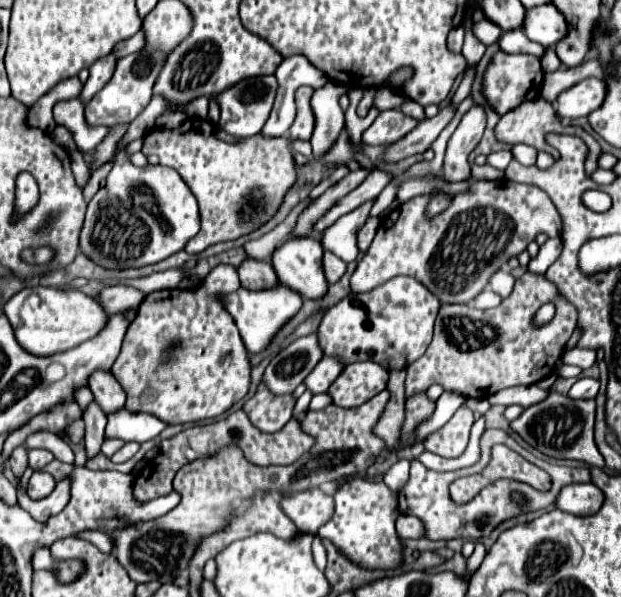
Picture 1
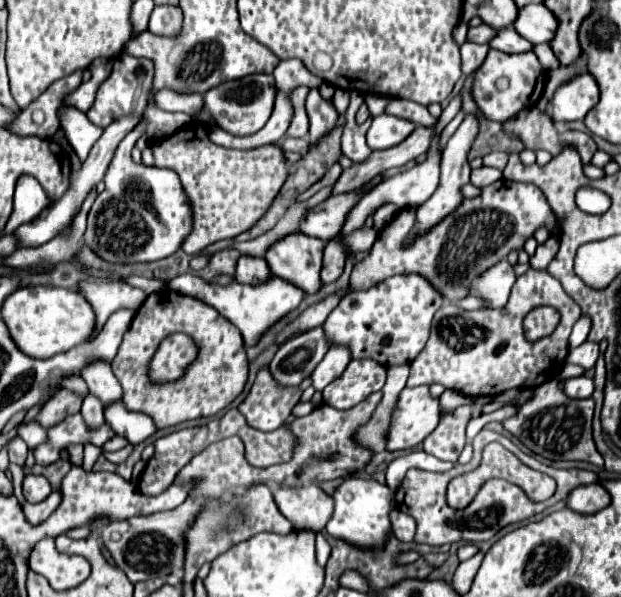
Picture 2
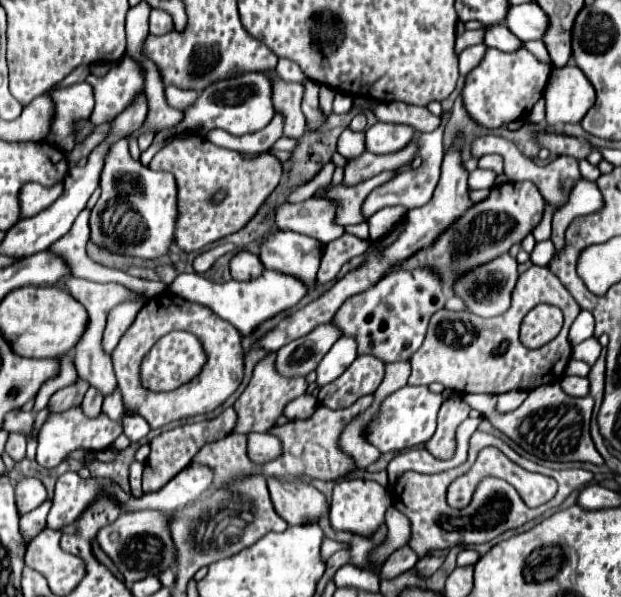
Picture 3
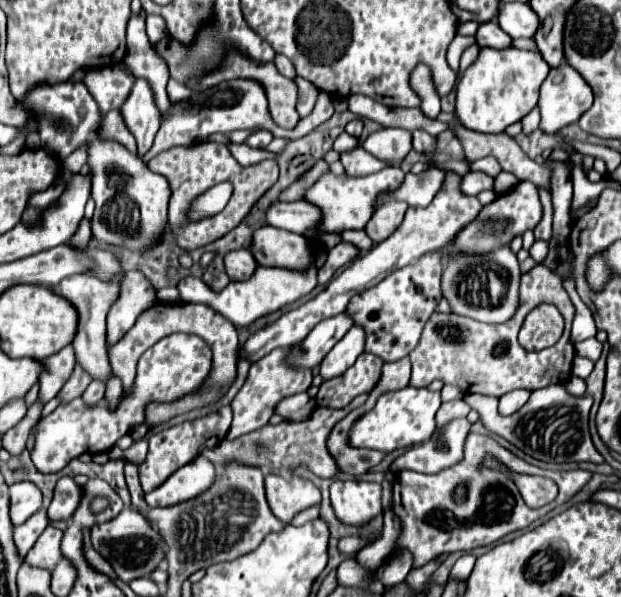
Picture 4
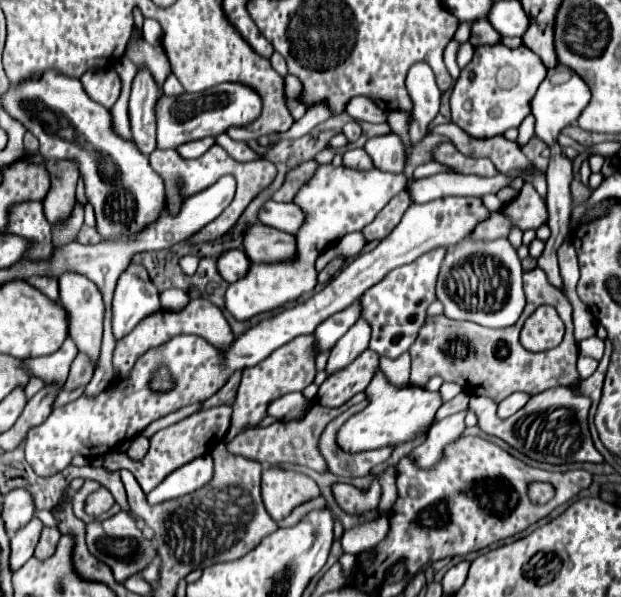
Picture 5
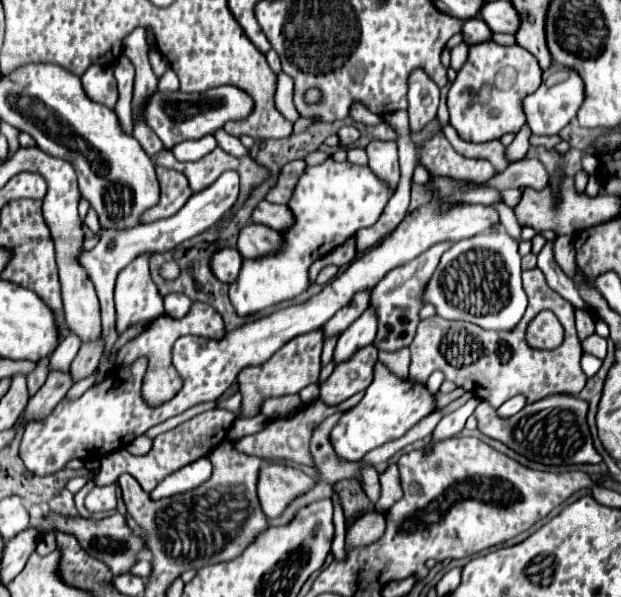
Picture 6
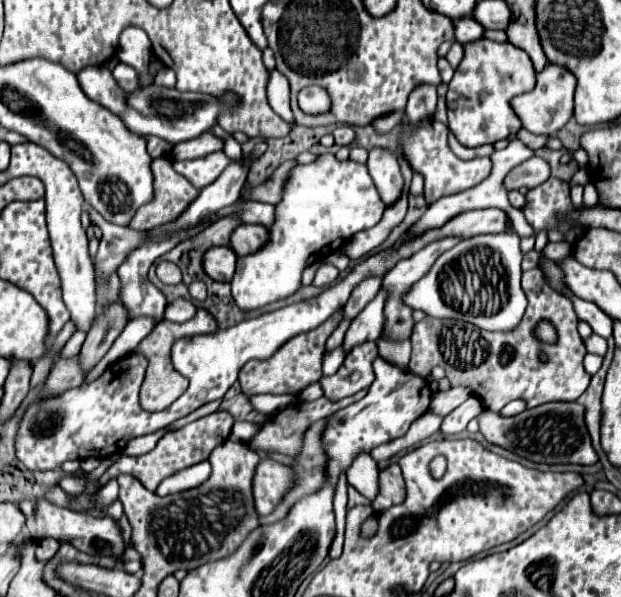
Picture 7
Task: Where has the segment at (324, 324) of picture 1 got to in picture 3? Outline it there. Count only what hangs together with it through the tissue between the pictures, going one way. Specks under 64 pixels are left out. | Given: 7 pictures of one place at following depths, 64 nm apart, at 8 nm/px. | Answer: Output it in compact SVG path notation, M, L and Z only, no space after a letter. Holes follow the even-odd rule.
M432 268L416 270L398 270L368 292L350 296L340 312L334 316L334 324L348 336L356 336L358 354L372 354L382 362L400 362L408 360L424 342L430 316L444 308L446 290L442 286L440 274Z

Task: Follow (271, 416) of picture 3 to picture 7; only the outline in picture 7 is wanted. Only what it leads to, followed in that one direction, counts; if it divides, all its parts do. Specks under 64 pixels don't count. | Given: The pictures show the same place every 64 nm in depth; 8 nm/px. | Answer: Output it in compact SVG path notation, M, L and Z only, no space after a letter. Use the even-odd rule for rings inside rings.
M340 312L328 320L328 324L320 324L316 332L306 332L304 336L294 336L288 340L288 344L280 346L280 352L272 356L272 360L250 360L240 370L240 384L242 392L246 396L254 394L296 394L298 390L306 388L308 384L314 384L322 376L322 354L326 350L326 340L340 324Z

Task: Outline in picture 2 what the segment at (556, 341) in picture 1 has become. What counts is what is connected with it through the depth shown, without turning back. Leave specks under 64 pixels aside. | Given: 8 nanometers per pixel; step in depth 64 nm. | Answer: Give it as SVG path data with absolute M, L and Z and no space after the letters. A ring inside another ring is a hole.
M530 268L526 274L518 276L518 280L512 288L510 300L502 310L486 310L486 312L472 310L472 312L468 312L454 304L444 304L432 320L430 338L428 338L424 350L410 364L410 378L408 378L406 386L414 388L414 386L422 386L422 384L430 386L430 384L438 382L444 388L462 392L466 396L494 396L494 394L502 394L510 388L536 388L536 386L556 378L560 368L564 366L566 356L568 356L568 336L570 336L574 322L580 318L580 314L582 314L580 306L564 292L564 288L560 286L560 282L554 276L550 276L546 270ZM544 304L558 308L558 312L562 314L562 320L552 336L530 344L524 338L522 320L532 310L532 306L544 306Z

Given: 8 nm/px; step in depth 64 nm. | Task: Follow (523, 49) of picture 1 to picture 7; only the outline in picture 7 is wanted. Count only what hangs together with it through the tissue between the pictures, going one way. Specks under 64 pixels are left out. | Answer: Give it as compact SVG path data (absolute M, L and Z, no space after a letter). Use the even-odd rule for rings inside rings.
M470 16L454 20L454 24L456 24L456 40L460 44L468 44L468 42L480 40L482 34L484 34L484 28L474 18L470 18Z

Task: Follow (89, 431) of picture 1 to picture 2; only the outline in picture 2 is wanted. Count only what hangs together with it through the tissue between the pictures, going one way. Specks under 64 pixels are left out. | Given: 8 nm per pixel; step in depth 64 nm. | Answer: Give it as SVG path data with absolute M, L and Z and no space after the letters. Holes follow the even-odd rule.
M86 396L84 398L84 404L82 404L82 416L84 416L84 420L92 426L100 426L100 424L104 424L104 406L100 404L100 400L96 400L94 396ZM86 446L84 448L84 464L82 464L82 468L84 470L92 470L92 466L94 466L94 462L100 456L100 448L96 448L96 446Z

